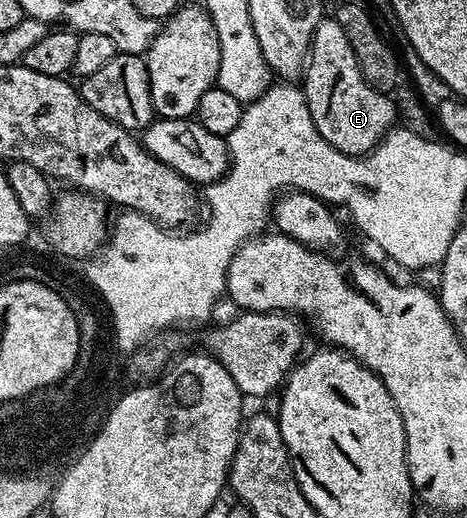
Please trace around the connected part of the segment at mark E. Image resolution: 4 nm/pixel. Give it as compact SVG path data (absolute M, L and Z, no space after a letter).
M322 17L314 30L303 71L303 89L305 103L315 128L319 128L319 136L344 154L368 154L398 121L394 99L371 88L371 84L363 80L355 52L351 52L351 44L347 44L347 36L343 28L339 28L336 17Z

